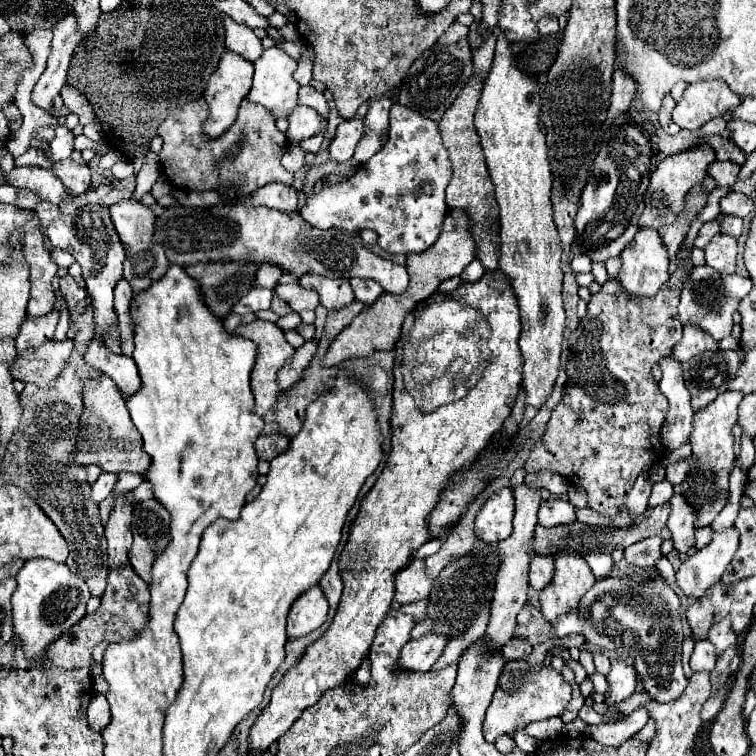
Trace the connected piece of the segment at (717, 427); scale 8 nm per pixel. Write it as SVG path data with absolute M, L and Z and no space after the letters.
M725 391L713 403L695 411L695 415L693 415L695 427L693 427L689 441L693 447L693 457L697 457L699 463L695 469L691 469L687 473L685 481L681 483L681 493L699 513L699 519L695 523L697 527L711 525L713 519L723 509L723 501L725 501L723 495L729 491L729 473L731 473L731 465L735 461L731 429L737 423L737 407L739 407L743 397L745 395L739 391Z

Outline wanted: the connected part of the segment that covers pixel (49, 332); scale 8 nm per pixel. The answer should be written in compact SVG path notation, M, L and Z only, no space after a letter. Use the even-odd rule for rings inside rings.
M56 275L52 279L52 285L57 295L57 300L54 306L54 311L51 311L49 315L43 315L39 319L31 319L27 317L21 325L21 331L15 339L15 347L17 347L17 353L23 353L25 349L31 349L31 347L39 347L43 345L45 341L52 339L57 323L59 321L60 309L64 298L60 292L60 277Z

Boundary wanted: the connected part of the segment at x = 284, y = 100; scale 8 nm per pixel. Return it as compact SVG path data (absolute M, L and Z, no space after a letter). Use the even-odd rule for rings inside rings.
M279 47L265 49L255 61L253 87L247 99L267 107L275 115L287 117L297 105L299 83L293 79L295 69L297 61Z

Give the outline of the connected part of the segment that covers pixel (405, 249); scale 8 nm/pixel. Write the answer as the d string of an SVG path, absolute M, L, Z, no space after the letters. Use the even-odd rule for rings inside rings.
M393 103L389 141L383 149L363 163L351 179L337 185L323 185L319 193L307 195L301 215L319 229L373 229L379 233L379 245L389 253L421 253L441 233L447 215L445 187L449 179L451 163L447 149L441 145L437 123Z

